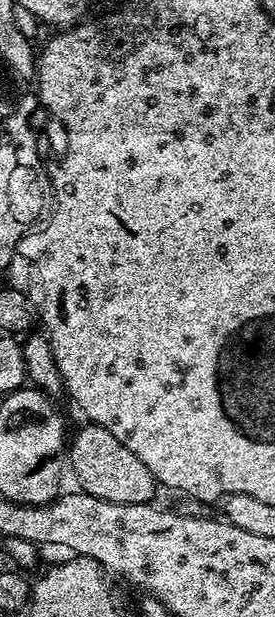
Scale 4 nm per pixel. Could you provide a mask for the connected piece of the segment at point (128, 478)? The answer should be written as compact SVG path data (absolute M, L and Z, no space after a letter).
M91 423L85 424L85 429L80 429L76 434L71 434L70 444L66 449L66 457L70 462L70 473L76 476L76 481L81 490L98 499L106 499L110 503L123 505L143 505L153 500L148 489L140 489L136 493L136 481L140 485L149 484L150 478L142 459L134 455L110 431Z

